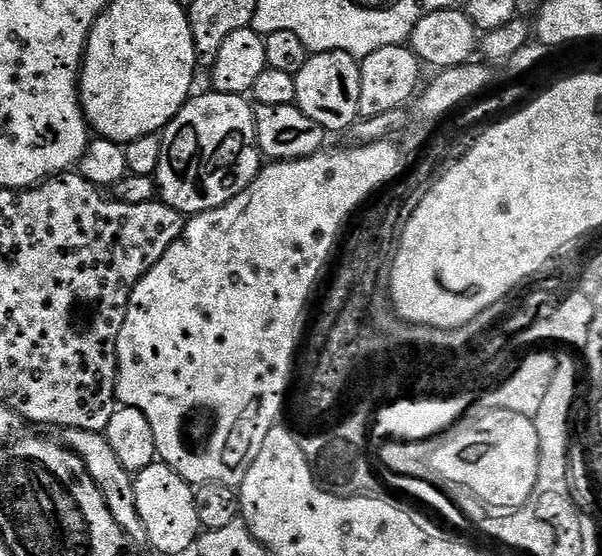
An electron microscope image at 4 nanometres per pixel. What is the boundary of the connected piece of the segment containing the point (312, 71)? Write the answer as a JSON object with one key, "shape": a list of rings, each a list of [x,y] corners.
{"shape":[[[344,51],[316,53],[307,56],[304,67],[294,74],[296,83],[296,104],[308,119],[316,119],[320,127],[328,131],[345,131],[359,120],[360,107],[360,71],[359,58],[348,55]]]}

